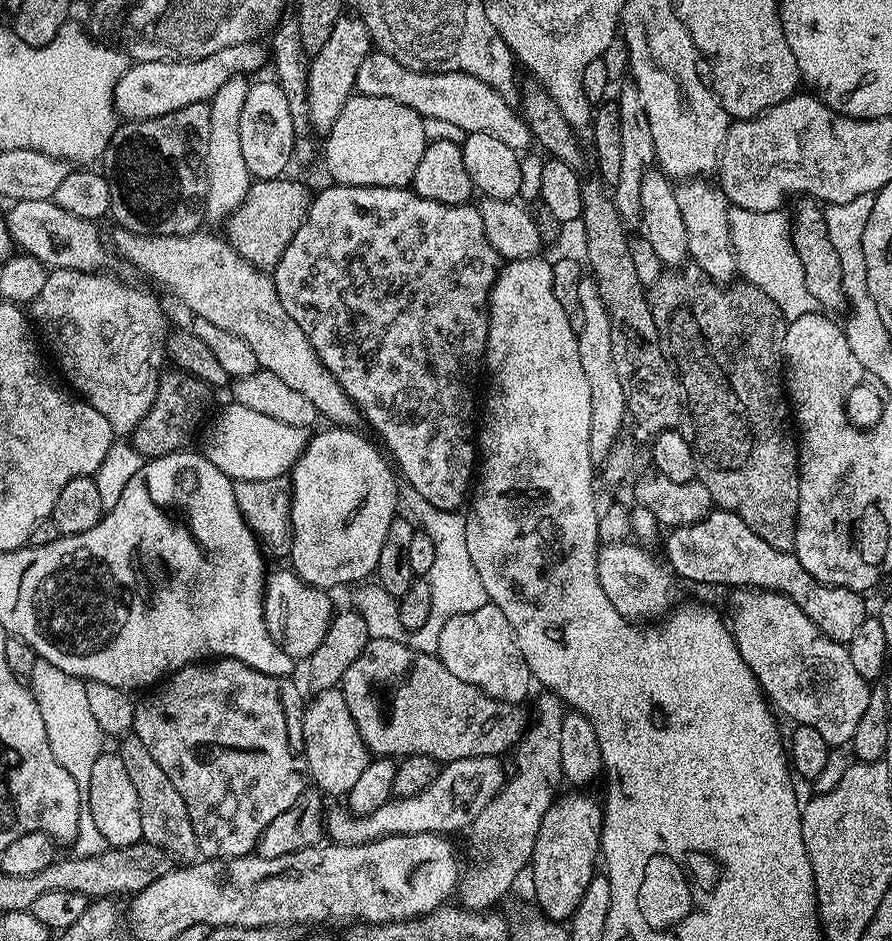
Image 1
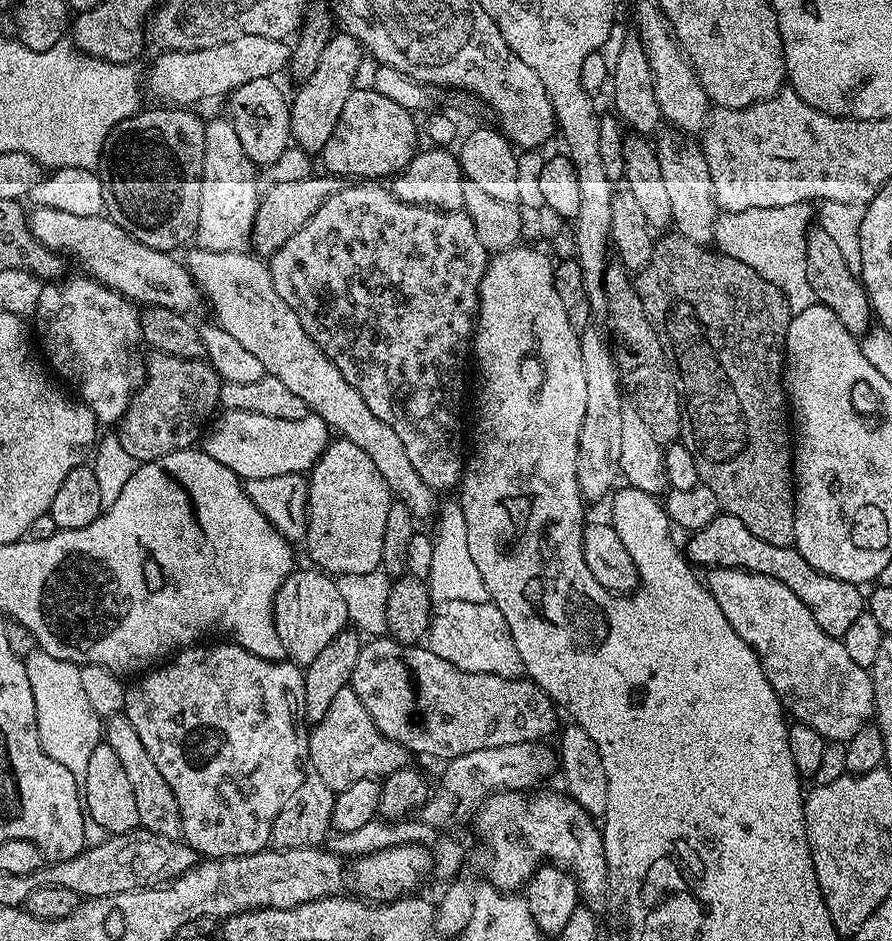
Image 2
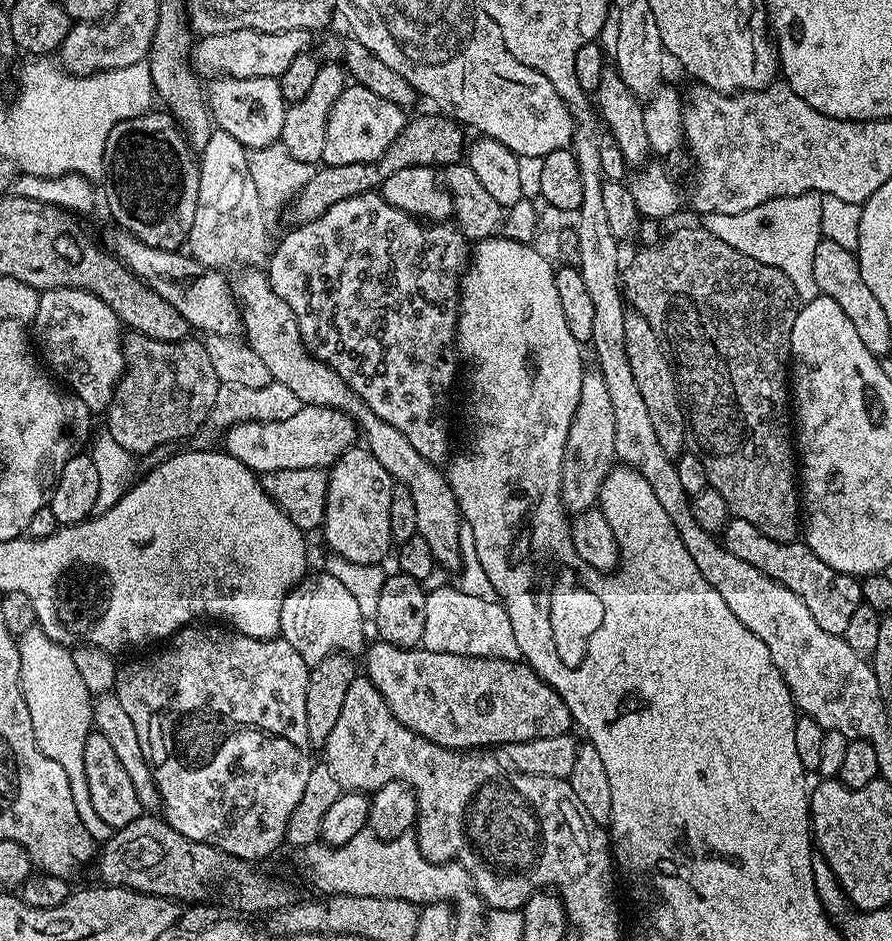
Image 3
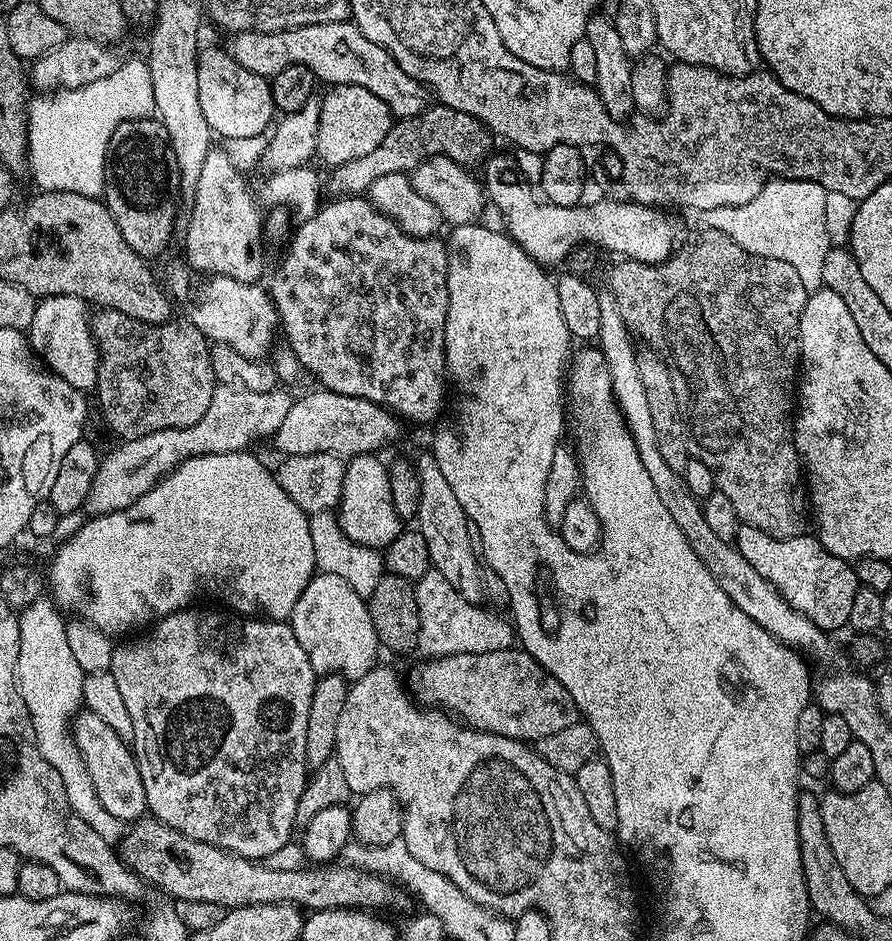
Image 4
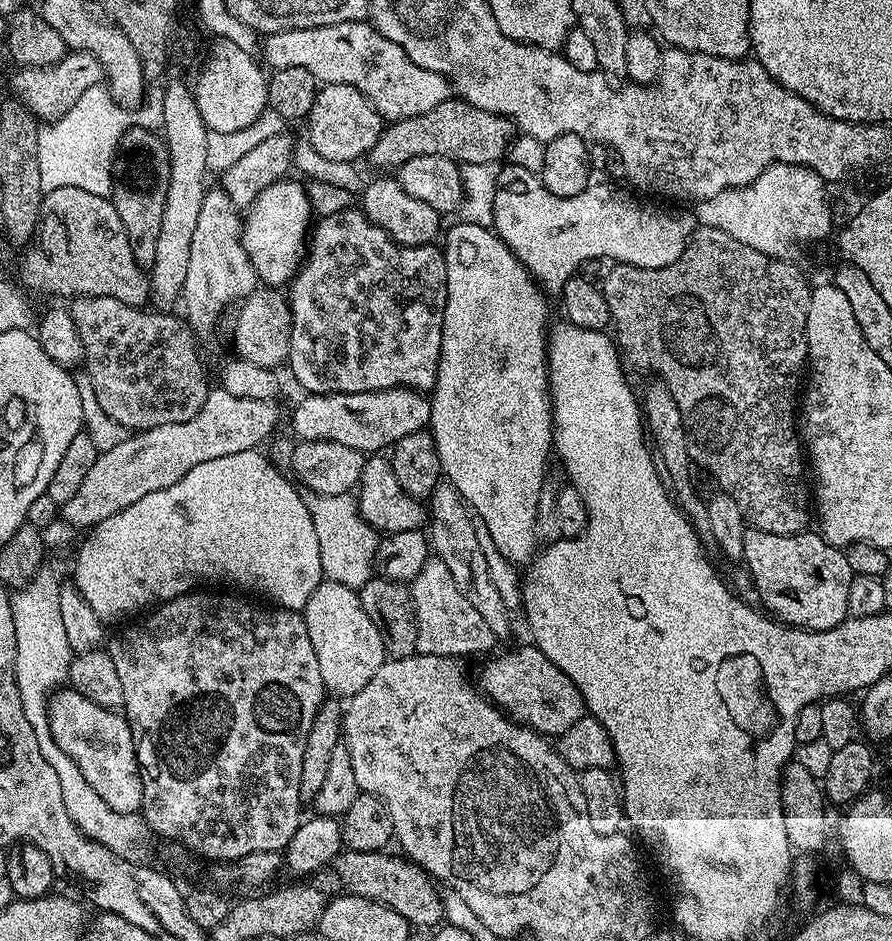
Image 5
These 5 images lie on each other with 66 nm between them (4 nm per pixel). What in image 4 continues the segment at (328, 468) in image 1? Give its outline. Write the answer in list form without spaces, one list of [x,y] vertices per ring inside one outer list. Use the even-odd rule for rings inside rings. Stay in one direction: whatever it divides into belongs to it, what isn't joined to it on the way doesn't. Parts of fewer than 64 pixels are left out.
[[[365,454],[363,456],[354,456],[347,461],[344,470],[344,481],[342,482],[342,494],[340,495],[340,502],[338,505],[338,519],[342,530],[346,534],[346,538],[350,538],[355,544],[361,544],[363,548],[374,548],[377,550],[383,549],[388,543],[390,543],[395,536],[397,536],[402,530],[402,521],[400,515],[394,510],[394,502],[392,501],[392,495],[390,494],[390,486],[388,485],[388,469],[385,461],[380,461],[381,457],[376,454]]]

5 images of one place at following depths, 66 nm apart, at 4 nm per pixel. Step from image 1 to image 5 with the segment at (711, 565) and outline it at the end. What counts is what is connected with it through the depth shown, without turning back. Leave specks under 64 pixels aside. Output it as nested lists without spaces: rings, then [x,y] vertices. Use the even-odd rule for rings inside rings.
[[[749,527],[744,533],[743,563],[752,578],[755,595],[760,595],[761,602],[769,608],[765,609],[777,621],[794,628],[821,632],[849,619],[846,597],[854,575],[850,562],[846,562],[841,549],[827,544],[815,531],[783,536]]]

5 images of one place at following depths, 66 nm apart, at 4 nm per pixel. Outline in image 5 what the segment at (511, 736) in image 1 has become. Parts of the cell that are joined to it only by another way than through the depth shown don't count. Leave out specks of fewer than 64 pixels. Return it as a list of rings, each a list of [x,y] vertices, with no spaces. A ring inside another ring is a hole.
[[[527,647],[488,658],[493,660],[486,661],[480,672],[479,691],[517,724],[526,724],[545,738],[559,738],[585,716],[584,699],[578,686],[574,686],[540,648]]]

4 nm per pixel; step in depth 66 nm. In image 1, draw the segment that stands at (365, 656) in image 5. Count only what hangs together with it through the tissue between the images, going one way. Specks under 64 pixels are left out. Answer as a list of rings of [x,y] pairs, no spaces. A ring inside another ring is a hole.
[[[284,568],[267,577],[264,617],[270,634],[283,646],[286,654],[290,654],[297,662],[304,662],[314,654],[314,650],[318,650],[318,646],[322,646],[322,638],[326,638],[326,630],[334,615],[334,607],[328,597],[331,595],[325,589],[310,586],[301,576]]]

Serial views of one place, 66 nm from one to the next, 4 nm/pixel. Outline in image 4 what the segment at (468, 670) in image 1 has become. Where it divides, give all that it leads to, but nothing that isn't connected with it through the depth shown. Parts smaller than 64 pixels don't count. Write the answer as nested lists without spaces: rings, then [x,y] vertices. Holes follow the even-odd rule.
[[[434,570],[422,577],[421,580],[415,581],[416,601],[418,602],[418,618],[420,619],[420,629],[418,630],[417,649],[428,658],[437,656],[453,656],[454,654],[486,654],[490,650],[506,650],[513,647],[514,644],[514,628],[511,623],[508,624],[500,616],[491,616],[480,604],[472,604],[466,598],[462,598],[462,594],[458,594],[458,590],[454,590],[454,586],[450,586],[450,582],[446,582],[446,578],[442,578],[442,574],[438,574]]]

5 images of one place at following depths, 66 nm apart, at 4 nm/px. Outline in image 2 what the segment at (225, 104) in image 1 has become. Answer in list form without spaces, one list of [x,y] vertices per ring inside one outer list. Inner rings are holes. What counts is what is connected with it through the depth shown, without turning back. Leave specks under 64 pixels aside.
[[[227,115],[209,119],[204,126],[204,161],[202,162],[202,198],[198,202],[198,226],[195,243],[215,252],[243,252],[252,243],[256,208],[260,205],[258,168],[242,150],[238,130]]]

